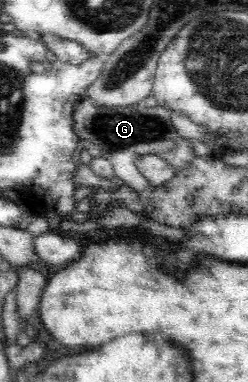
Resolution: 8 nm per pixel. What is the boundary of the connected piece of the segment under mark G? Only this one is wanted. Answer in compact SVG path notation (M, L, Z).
M88 95L71 103L71 126L79 144L90 143L98 147L99 157L112 163L116 176L135 192L148 186L139 173L134 160L140 156L168 154L182 142L180 133L174 127L171 113L160 105L148 107L145 101L125 107L106 107L94 103Z

